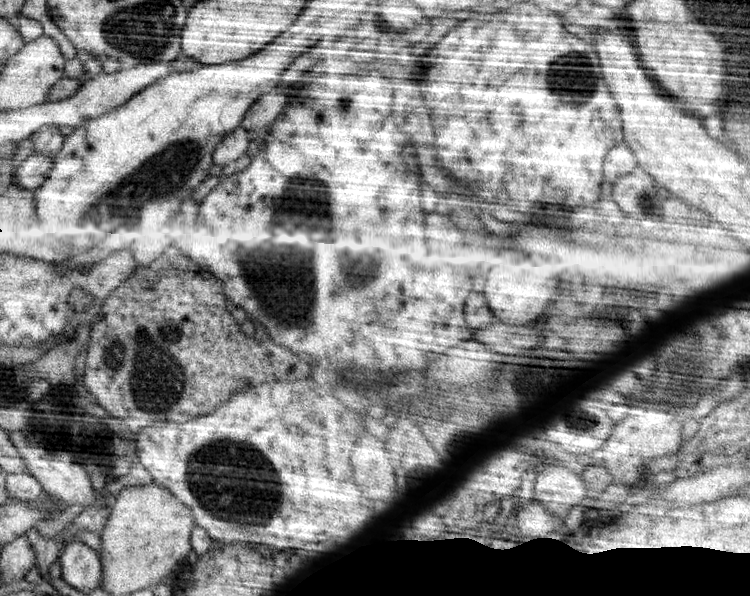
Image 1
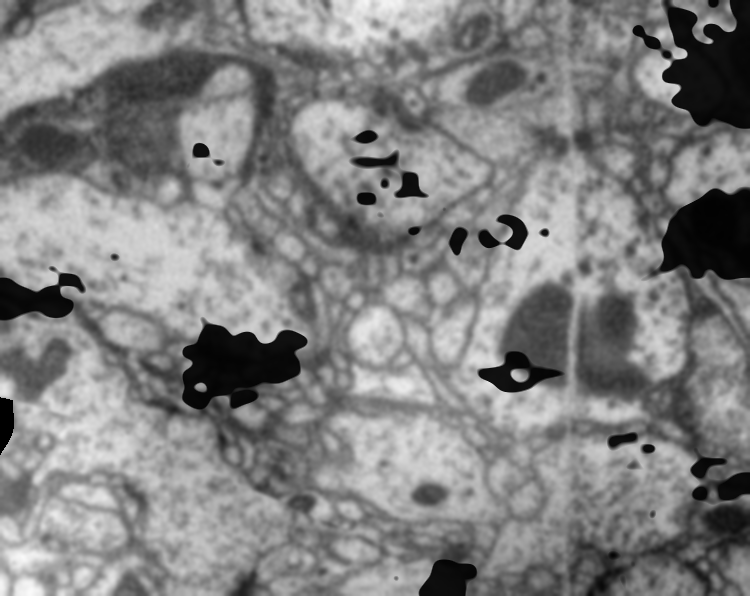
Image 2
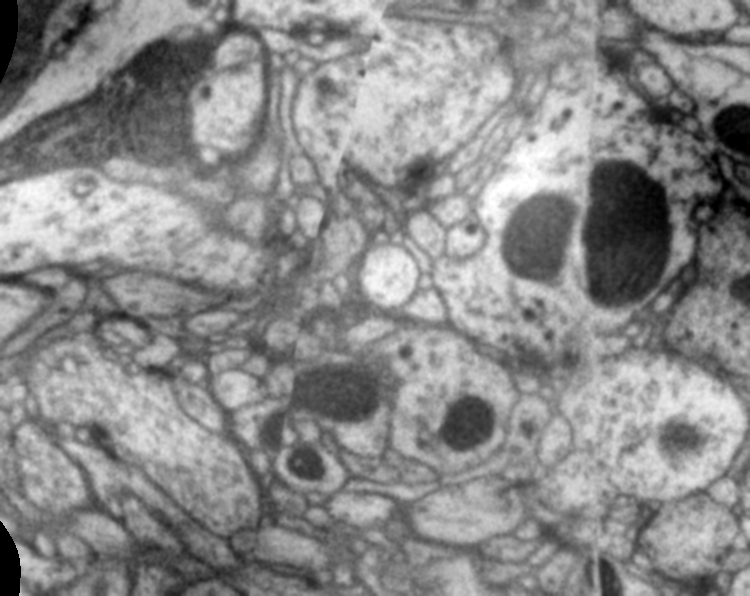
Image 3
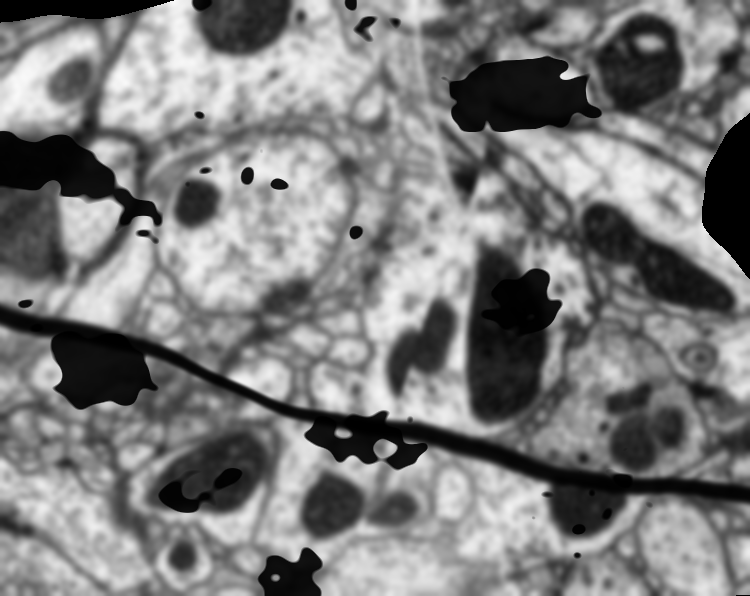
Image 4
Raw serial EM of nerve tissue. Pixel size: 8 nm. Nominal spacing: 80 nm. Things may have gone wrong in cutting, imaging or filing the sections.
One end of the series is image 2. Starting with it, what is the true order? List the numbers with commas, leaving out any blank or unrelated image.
2, 3, 4, 1

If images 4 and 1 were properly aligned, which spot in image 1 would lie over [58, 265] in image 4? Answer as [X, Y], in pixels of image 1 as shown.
[725, 112]

